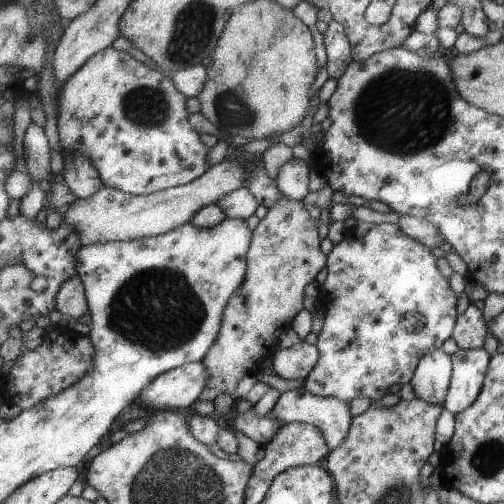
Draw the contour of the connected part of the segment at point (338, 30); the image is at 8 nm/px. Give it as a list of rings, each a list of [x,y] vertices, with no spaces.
[[[333,19],[324,34],[324,43],[328,54],[328,75],[331,79],[339,80],[354,62],[347,28],[340,21]]]

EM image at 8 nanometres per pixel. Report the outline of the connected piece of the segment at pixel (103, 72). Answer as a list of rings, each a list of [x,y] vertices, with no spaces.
[[[108,47],[94,55],[70,77],[59,96],[58,132],[62,152],[75,151],[92,159],[104,185],[131,195],[147,195],[185,185],[200,178],[210,168],[207,146],[189,124],[187,96],[164,74],[151,70],[128,52]]]

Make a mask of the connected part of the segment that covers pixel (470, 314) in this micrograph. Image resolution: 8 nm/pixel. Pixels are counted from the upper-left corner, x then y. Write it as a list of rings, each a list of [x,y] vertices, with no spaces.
[[[475,303],[469,304],[467,310],[458,317],[453,338],[459,349],[483,348],[487,338],[487,324],[483,312],[475,306]]]

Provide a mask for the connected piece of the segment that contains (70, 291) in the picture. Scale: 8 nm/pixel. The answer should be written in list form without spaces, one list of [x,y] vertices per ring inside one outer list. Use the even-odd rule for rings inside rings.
[[[77,276],[63,286],[58,295],[58,310],[65,318],[78,319],[90,313],[83,280]]]

